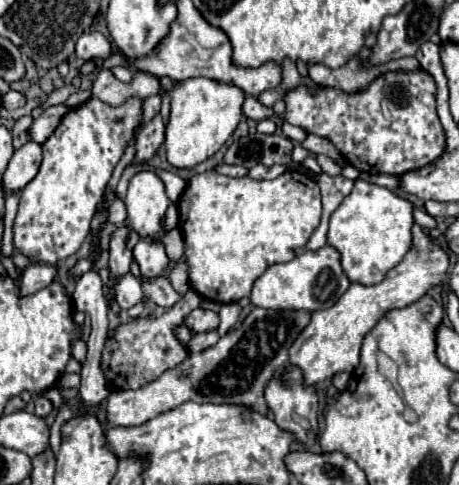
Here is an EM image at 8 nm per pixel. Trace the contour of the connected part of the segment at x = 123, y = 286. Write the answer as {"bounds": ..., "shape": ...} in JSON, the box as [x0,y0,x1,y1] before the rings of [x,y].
{"bounds":[113,273,143,309],"shape":[[[127,273],[127,275],[117,277],[115,283],[113,283],[113,293],[115,293],[115,301],[119,303],[121,309],[129,309],[137,301],[143,299],[141,281],[133,273]]]}

